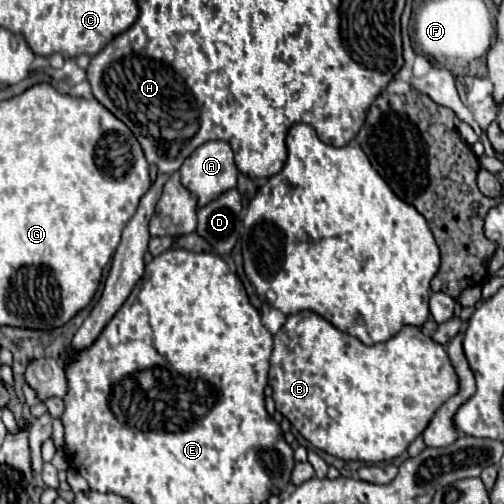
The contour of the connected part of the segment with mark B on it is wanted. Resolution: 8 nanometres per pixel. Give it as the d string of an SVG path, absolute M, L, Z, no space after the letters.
M302 310L294 316L288 316L286 324L280 328L280 332L274 336L274 350L272 350L272 358L270 358L270 386L274 390L272 398L276 402L276 410L290 420L290 424L310 442L314 444L318 450L324 450L336 458L342 460L362 460L362 462L384 462L384 460L392 460L396 456L400 456L422 432L424 428L430 424L432 416L436 414L438 406L442 406L442 402L446 402L446 398L454 396L458 392L458 376L454 372L454 366L444 350L442 344L434 342L428 334L422 332L422 328L418 326L404 326L398 334L394 334L390 340L374 344L374 346L364 346L358 338L344 334L340 330L336 330L328 320L324 320L322 316L318 316L316 312L310 310Z

